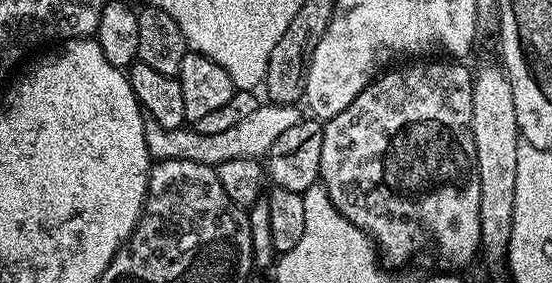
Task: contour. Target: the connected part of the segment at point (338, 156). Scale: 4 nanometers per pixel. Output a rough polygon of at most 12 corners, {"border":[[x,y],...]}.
{"border":[[381,72],[320,181],[392,267],[481,252],[474,73]]}

